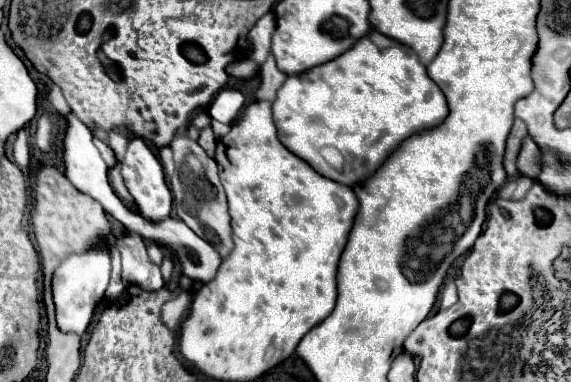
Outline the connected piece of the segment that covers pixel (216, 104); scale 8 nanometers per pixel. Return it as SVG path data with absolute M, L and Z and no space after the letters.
M225 87L219 91L219 95L213 99L211 107L209 107L209 115L213 119L217 119L219 123L225 123L225 125L231 125L239 111L243 109L245 105L245 97L241 91L237 89L231 89L231 87Z

